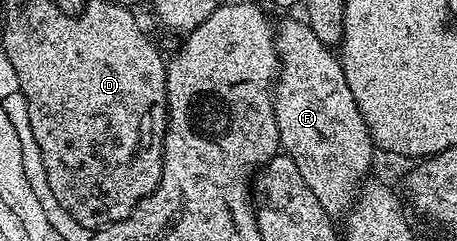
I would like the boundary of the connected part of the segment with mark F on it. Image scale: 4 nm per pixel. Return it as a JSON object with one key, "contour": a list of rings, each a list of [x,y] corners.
{"contour":[[[304,21],[287,23],[276,35],[275,45],[279,51],[281,87],[278,90],[276,87],[272,96],[280,149],[297,161],[297,170],[303,180],[307,180],[307,188],[315,192],[315,200],[323,204],[330,218],[340,219],[350,209],[359,190],[357,184],[373,162],[373,137],[369,135],[369,129],[355,104],[355,98],[351,96],[351,88],[345,79],[340,57],[334,51],[333,54],[329,51],[332,49],[321,42],[319,36],[315,36],[309,25]]]}

